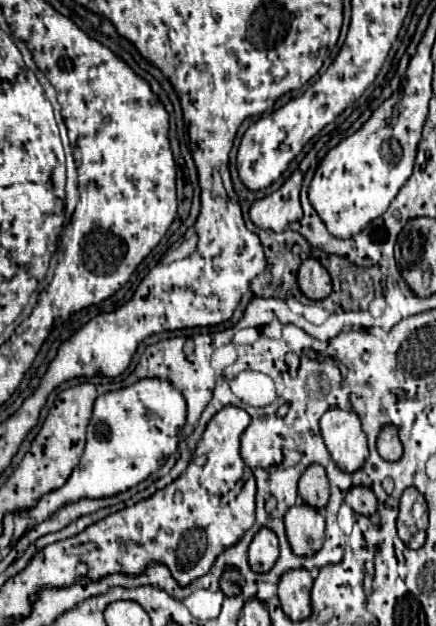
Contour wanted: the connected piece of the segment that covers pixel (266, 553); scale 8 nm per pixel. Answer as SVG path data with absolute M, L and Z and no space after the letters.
M261 527L259 533L253 537L251 545L249 545L249 565L253 571L269 571L275 561L279 557L279 541L277 535L267 529Z

